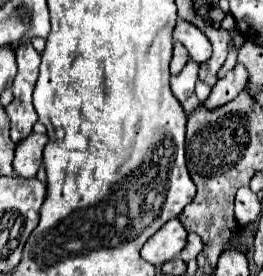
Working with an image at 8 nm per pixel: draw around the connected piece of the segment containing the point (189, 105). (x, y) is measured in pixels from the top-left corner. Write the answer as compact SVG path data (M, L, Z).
M189 62L183 72L179 76L173 76L171 78L171 88L173 88L173 94L177 96L177 100L181 102L183 110L187 114L191 114L201 102L197 100L195 96L195 82L197 82L197 70L199 70L199 64L197 62Z

